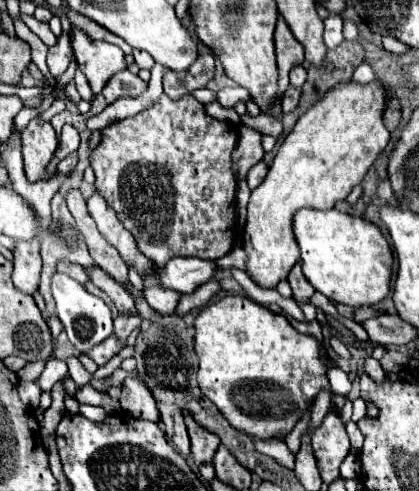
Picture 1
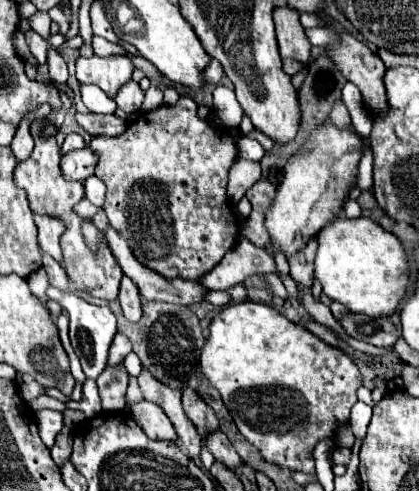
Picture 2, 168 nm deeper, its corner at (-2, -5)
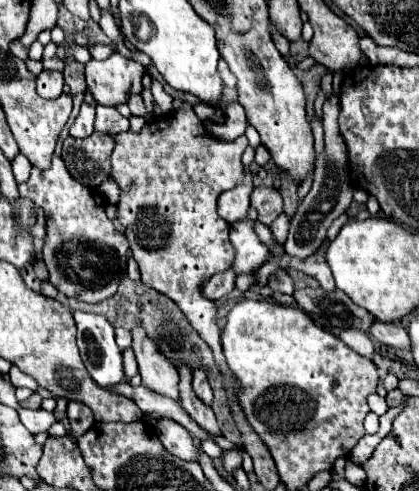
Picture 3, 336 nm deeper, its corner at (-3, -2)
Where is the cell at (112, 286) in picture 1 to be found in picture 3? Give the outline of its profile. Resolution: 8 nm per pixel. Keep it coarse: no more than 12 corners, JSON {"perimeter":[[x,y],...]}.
{"perimeter":[[53,156],[21,198],[41,206],[49,282],[87,304],[113,296],[127,238],[105,198]]}

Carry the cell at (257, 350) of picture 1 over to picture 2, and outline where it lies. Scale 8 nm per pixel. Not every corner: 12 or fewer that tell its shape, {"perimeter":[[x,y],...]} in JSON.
{"perimeter":[[226,305],[200,365],[266,461],[314,473],[358,367],[270,305]]}

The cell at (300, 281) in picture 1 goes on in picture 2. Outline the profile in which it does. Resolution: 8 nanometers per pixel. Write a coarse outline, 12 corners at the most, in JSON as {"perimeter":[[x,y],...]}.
{"perimeter":[[316,239],[290,259],[290,277],[312,287]]}

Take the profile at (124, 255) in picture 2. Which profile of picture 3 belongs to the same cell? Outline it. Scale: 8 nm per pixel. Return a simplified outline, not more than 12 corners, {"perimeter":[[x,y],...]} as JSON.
{"perimeter":[[225,270],[203,284],[203,296],[217,300],[235,288],[235,272]]}

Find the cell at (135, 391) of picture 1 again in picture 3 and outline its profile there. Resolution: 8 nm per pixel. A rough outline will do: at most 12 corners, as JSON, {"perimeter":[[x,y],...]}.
{"perimeter":[[161,420],[155,434],[181,460],[197,460],[191,434],[175,420]]}

